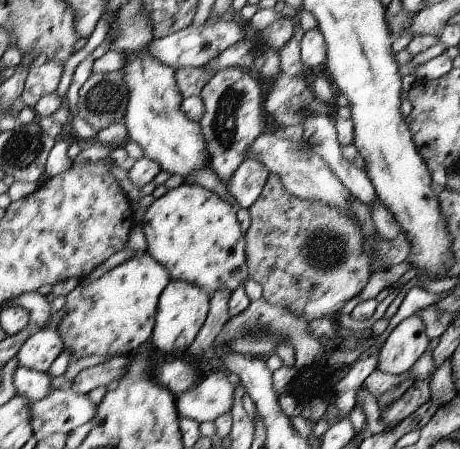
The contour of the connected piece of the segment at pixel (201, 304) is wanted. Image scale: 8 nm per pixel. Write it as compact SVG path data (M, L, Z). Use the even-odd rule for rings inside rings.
M171 281L159 295L157 303L157 315L155 315L155 325L151 333L151 343L155 349L161 353L171 353L171 355L183 355L193 339L197 337L199 329L205 325L207 313L209 313L209 293L197 285L191 283L181 283L181 281Z

